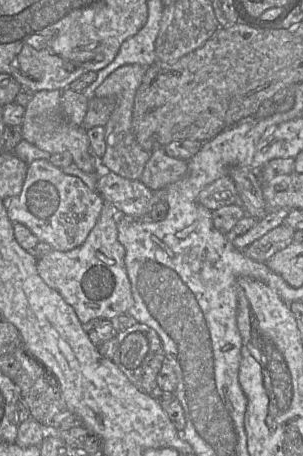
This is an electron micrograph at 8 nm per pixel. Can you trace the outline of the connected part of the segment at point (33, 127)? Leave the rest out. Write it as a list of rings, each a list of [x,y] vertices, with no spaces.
[[[62,90],[34,92],[32,99],[25,107],[24,117],[19,126],[22,139],[50,154],[70,153],[73,163],[86,173],[96,173],[100,176],[111,172],[92,153],[86,131],[67,120],[61,107],[61,94]]]

